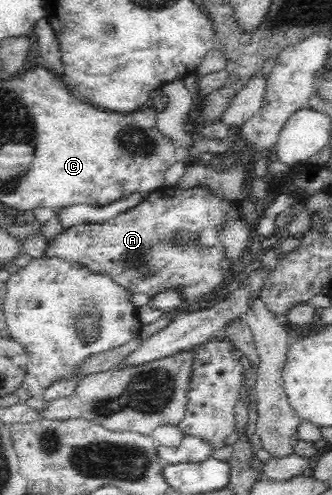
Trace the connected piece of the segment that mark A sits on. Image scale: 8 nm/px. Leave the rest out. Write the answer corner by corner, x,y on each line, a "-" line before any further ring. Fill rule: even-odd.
174,187
159,188
145,197
139,205
103,223
83,223
64,228
48,241
44,254
68,257
83,263
85,267
91,267
95,272
105,272
132,293
147,293
152,297
176,289
180,291
185,303
200,301
200,298
212,292
226,277
227,272
219,266
223,259
219,229
223,221
223,211
227,211
229,205
230,201
209,196
205,188
185,191

